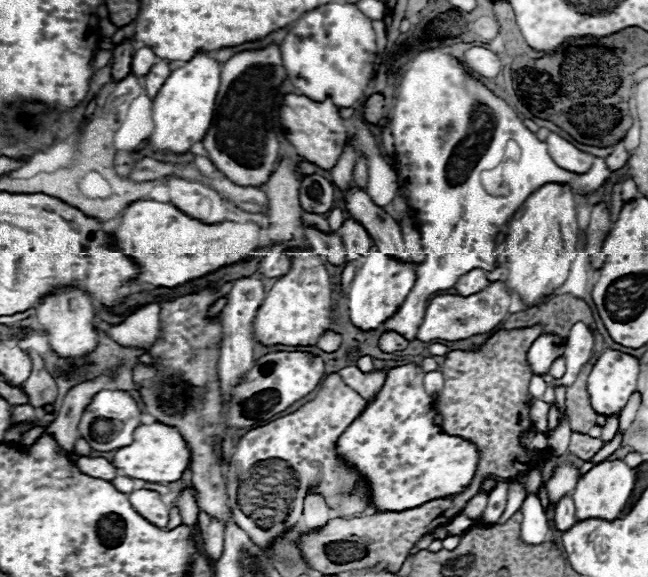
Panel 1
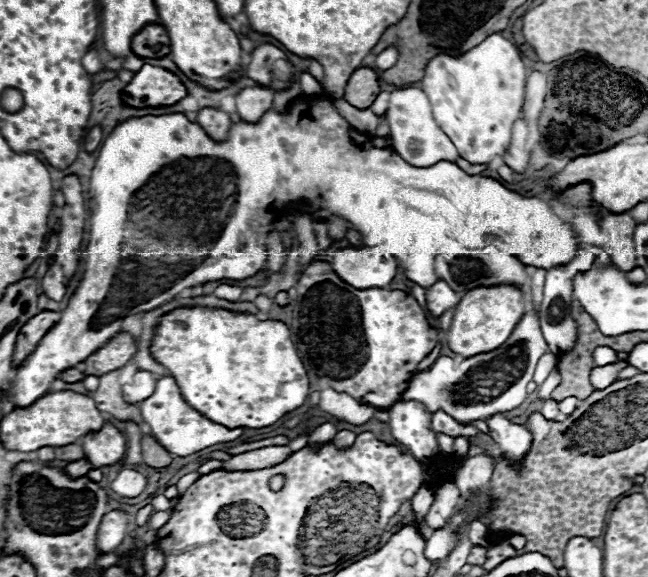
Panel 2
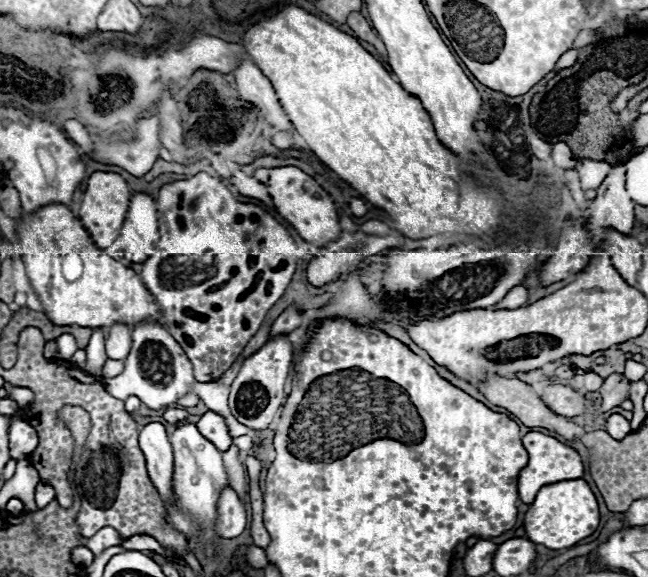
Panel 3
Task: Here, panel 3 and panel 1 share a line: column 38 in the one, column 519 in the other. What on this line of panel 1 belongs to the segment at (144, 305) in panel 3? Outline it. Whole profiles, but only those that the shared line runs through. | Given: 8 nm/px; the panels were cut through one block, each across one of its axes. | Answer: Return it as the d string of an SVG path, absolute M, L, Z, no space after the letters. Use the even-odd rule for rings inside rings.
M544 184L540 186L512 216L508 222L506 236L506 288L516 292L522 302L536 306L546 302L558 290L570 272L572 262L576 260L576 242L578 242L578 220L576 220L576 202L572 188L568 184Z

